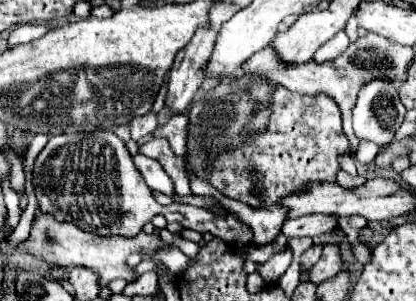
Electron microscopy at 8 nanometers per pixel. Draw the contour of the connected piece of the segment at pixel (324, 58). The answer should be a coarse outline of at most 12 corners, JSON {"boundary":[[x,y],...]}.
{"boundary":[[345,32],[325,42],[313,56],[317,64],[331,62],[345,52]]}

